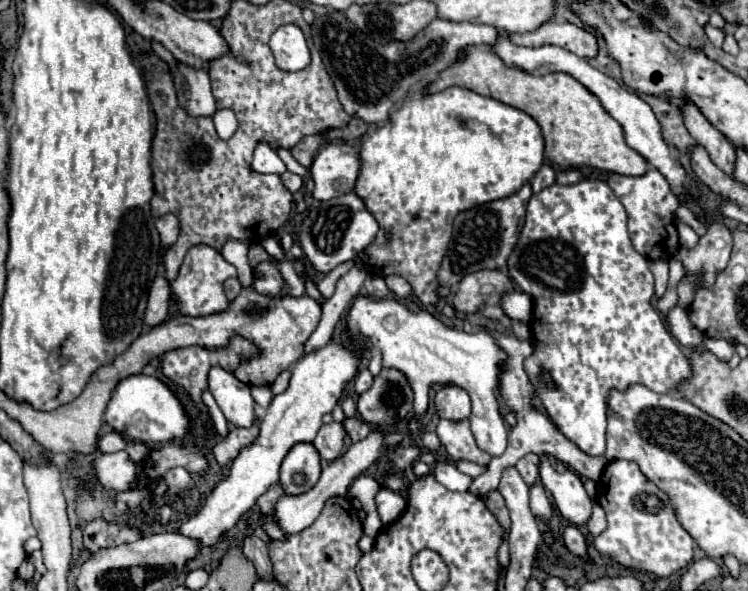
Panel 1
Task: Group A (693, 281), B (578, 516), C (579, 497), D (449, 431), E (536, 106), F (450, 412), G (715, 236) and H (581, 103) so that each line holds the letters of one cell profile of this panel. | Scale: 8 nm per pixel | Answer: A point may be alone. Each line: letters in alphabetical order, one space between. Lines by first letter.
A G
B C
D
E H
F

